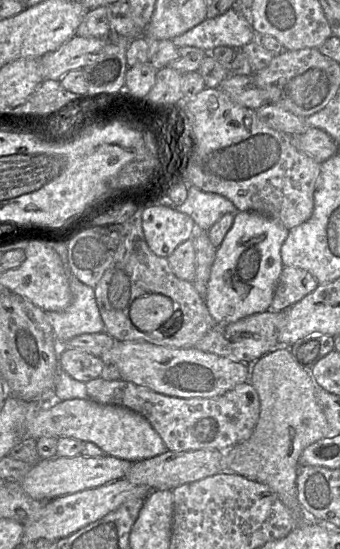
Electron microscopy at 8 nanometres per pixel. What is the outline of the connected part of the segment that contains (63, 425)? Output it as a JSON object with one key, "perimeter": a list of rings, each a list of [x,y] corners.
{"perimeter":[[[70,399],[61,402],[54,401],[50,408],[40,411],[32,420],[24,423],[24,436],[21,439],[32,438],[37,441],[42,437],[68,437],[79,441],[92,442],[106,455],[131,462],[152,458],[167,451],[167,447],[162,438],[142,415],[125,407],[104,405],[91,399]]]}

